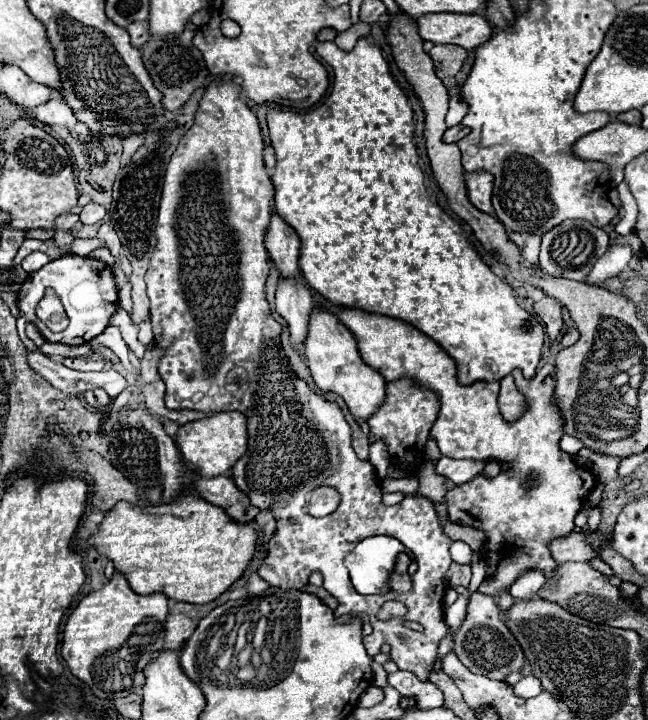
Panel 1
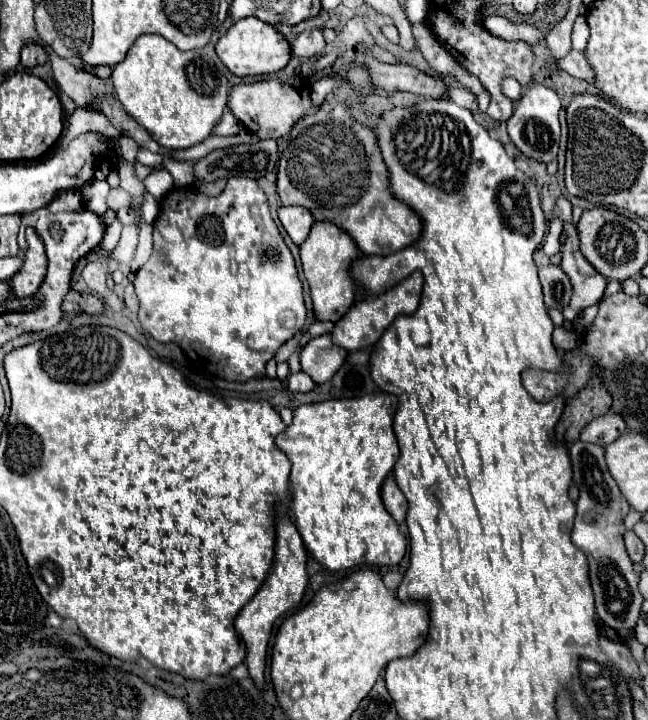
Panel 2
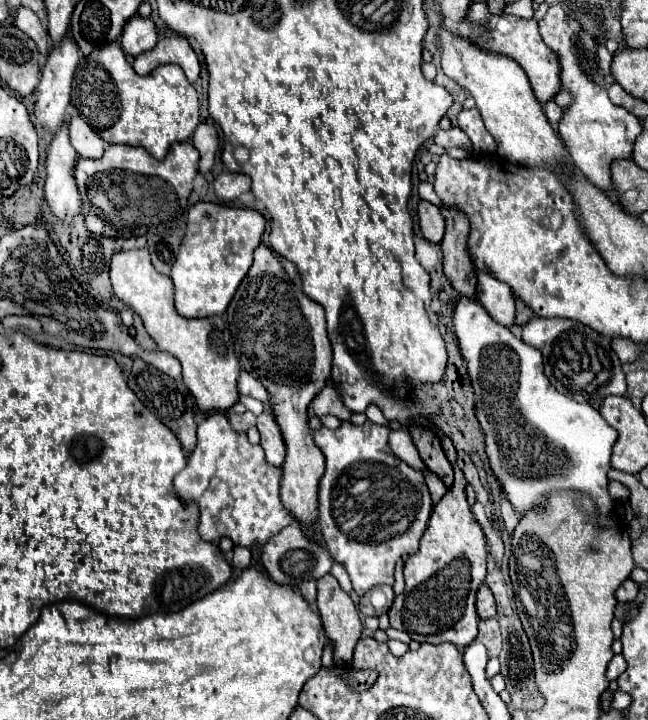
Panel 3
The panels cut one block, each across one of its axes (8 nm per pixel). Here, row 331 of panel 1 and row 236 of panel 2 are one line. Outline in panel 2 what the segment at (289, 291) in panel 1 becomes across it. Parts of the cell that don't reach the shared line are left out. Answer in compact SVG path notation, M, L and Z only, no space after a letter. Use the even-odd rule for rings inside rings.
M280 206L278 216L280 216L280 222L282 222L284 230L292 238L292 242L296 246L300 246L308 238L308 232L314 224L312 214L302 206Z

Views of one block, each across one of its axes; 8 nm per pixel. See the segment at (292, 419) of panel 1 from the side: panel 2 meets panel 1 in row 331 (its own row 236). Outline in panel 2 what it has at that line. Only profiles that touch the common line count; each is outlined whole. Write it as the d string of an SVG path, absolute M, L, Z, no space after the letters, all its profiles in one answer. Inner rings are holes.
M232 176L232 178L228 178L228 184L220 196L206 196L194 188L172 188L172 192L162 198L160 214L152 226L154 226L154 232L152 232L154 234L154 252L152 252L150 260L136 272L136 280L134 280L134 288L136 288L138 300L140 300L140 310L138 310L140 324L150 332L150 336L154 340L178 344L196 366L208 370L210 374L214 374L218 378L246 382L250 378L262 376L266 362L274 356L274 352L302 328L304 318L306 318L306 306L304 306L304 296L302 296L302 282L298 278L292 252L284 244L284 240L270 216L266 194L260 190L258 182L252 178Z

